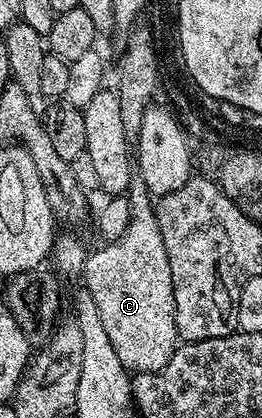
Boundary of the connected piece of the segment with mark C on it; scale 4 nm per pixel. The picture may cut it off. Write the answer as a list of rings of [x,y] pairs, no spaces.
[[[139,178],[132,179],[125,195],[131,207],[129,227],[121,238],[104,243],[104,248],[96,252],[94,249],[88,255],[83,261],[82,276],[87,283],[84,284],[86,292],[93,294],[95,309],[101,314],[103,332],[109,334],[109,346],[116,352],[120,365],[132,373],[160,372],[171,361],[181,343],[175,321],[173,274],[169,274],[169,254],[165,254],[165,241],[161,239],[161,226],[157,226],[155,204],[145,182]]]

